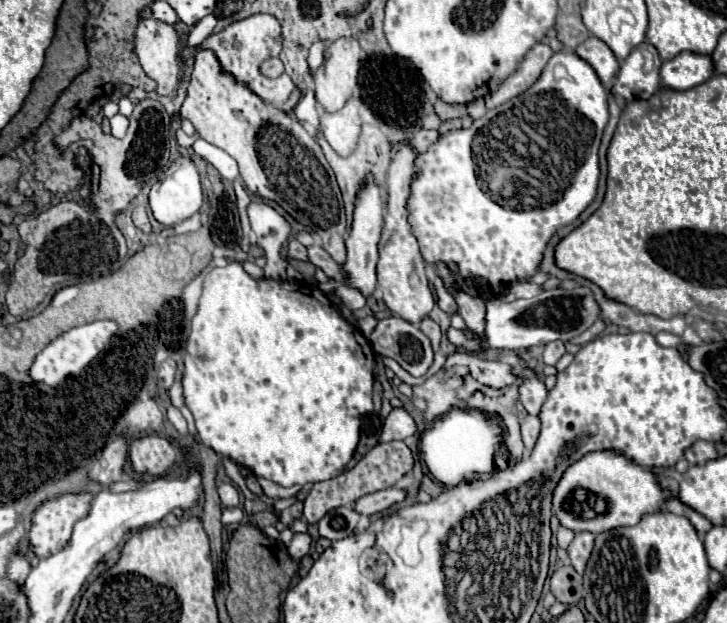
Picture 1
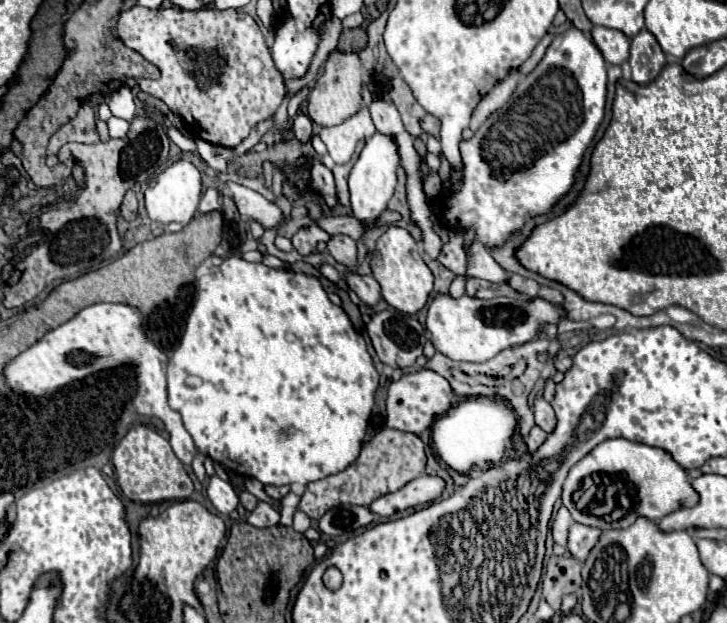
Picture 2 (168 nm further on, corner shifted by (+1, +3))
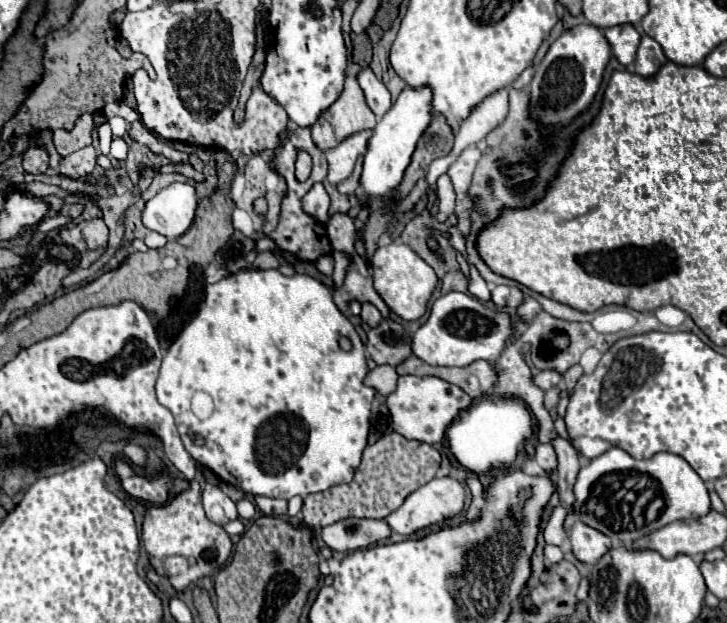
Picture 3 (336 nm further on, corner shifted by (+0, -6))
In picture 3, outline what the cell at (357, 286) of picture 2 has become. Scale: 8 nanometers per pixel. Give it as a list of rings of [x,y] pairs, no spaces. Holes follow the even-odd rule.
[[[362,304],[362,320],[368,324],[368,326],[378,326],[380,320],[382,320],[382,314],[378,312],[378,308],[374,304]]]

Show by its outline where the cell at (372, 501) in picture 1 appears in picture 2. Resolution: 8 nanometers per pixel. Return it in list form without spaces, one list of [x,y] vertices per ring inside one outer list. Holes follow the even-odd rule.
[[[421,475],[401,487],[391,495],[383,495],[369,505],[369,509],[381,517],[393,517],[397,511],[405,511],[411,507],[419,507],[431,501],[441,499],[445,491],[445,481],[439,475]]]

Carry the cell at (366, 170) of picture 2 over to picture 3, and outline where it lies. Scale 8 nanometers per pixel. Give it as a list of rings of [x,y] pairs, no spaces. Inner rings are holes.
[[[406,88],[398,96],[394,106],[378,120],[374,134],[368,140],[368,150],[364,154],[364,168],[362,168],[362,176],[360,176],[360,188],[366,198],[388,196],[392,190],[396,190],[400,186],[400,180],[410,164],[410,156],[416,148],[416,142],[432,120],[430,98],[432,98],[432,94],[428,88],[420,88],[420,90]]]

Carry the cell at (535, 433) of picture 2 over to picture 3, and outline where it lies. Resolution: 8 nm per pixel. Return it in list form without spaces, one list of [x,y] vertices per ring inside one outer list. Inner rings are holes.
[[[538,444],[534,458],[546,472],[556,470],[556,452],[554,452],[554,448],[550,444]]]

